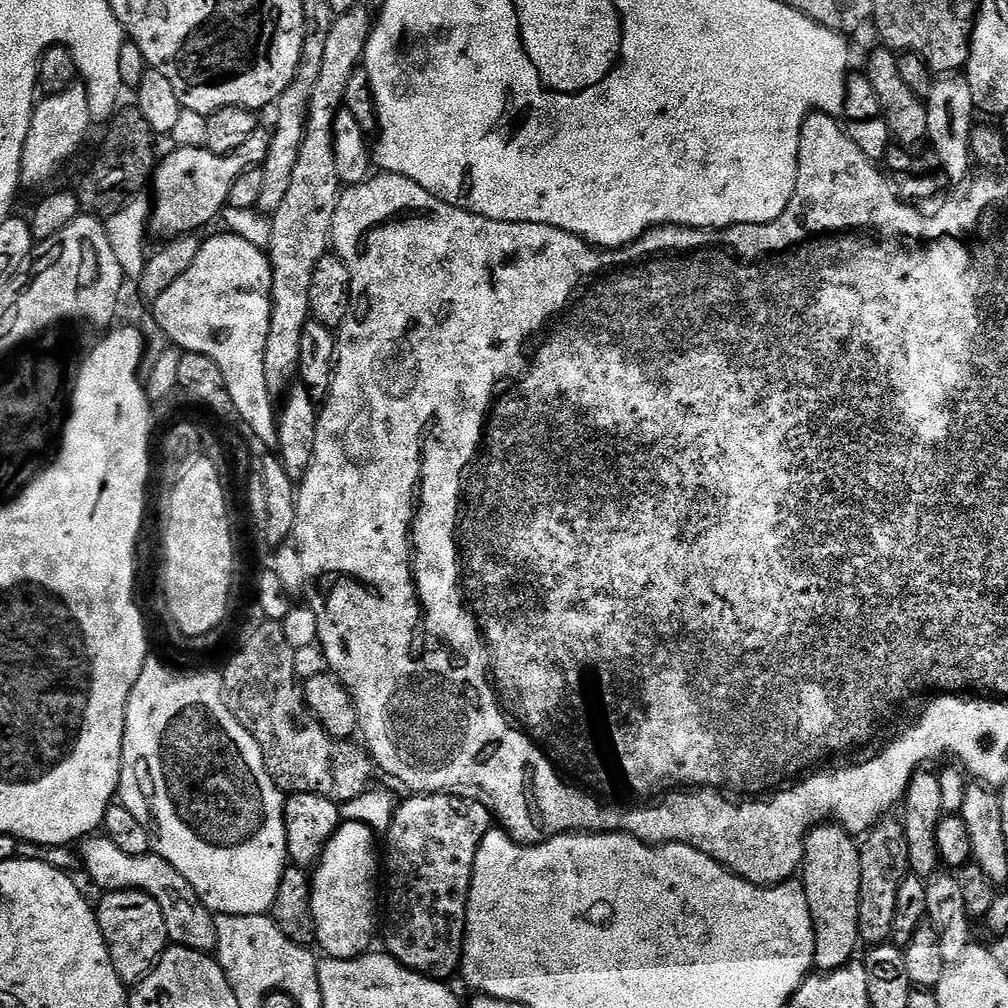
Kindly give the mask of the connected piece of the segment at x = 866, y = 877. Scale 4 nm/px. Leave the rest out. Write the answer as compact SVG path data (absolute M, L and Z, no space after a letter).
M885 817L871 829L860 848L859 920L860 941L866 946L887 943L896 917L898 886L909 873L909 846L903 836L903 823Z

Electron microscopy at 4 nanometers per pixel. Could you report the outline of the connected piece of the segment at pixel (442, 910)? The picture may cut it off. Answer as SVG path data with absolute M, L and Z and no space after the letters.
M433 792L431 794L412 794L405 804L401 803L392 815L392 824L387 830L388 839L388 877L382 880L382 936L384 932L383 951L392 956L402 966L406 966L412 972L421 972L424 976L431 976L433 980L447 981L447 976L457 975L462 964L464 951L464 928L468 925L468 895L472 885L472 871L476 855L480 849L480 843L485 834L493 827L494 816L487 803L479 804L476 800L467 800L464 794L445 794Z

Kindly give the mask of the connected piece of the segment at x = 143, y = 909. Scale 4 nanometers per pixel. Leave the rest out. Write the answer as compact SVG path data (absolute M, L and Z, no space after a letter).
M135 890L110 892L103 898L105 900L96 908L96 918L100 921L104 941L108 944L120 979L125 985L135 986L156 967L160 955L169 947L162 906L158 906L158 902L150 898L150 894Z

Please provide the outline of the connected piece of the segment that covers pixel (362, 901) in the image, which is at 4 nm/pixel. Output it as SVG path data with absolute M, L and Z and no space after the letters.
M359 819L352 820L349 822L341 823L340 828L330 838L330 842L324 847L324 853L320 856L319 862L316 864L314 871L311 873L311 905L313 922L316 925L316 941L317 945L321 945L325 948L327 955L334 960L353 960L355 956L365 955L373 947L372 935L377 935L378 932L378 876L376 880L376 840L377 837L374 835L372 829L367 828L363 822Z

